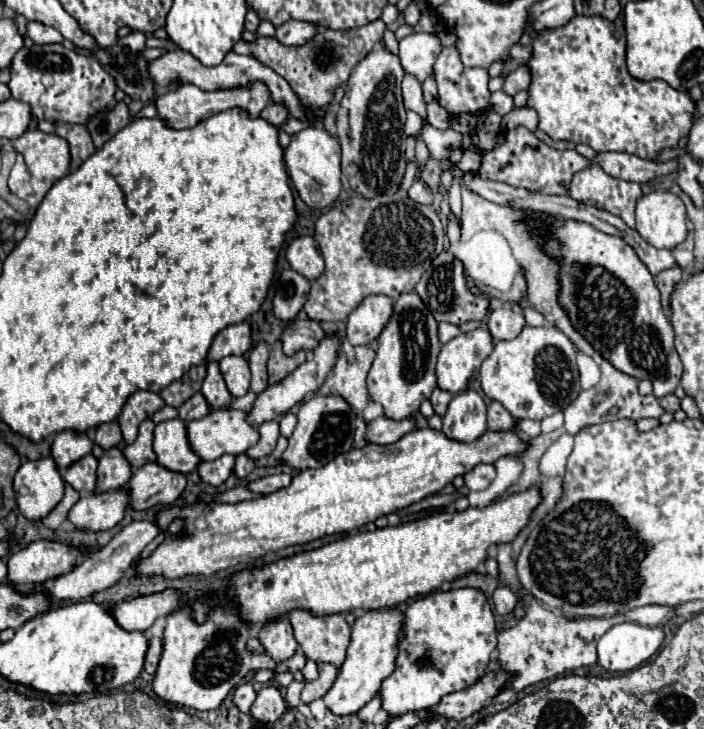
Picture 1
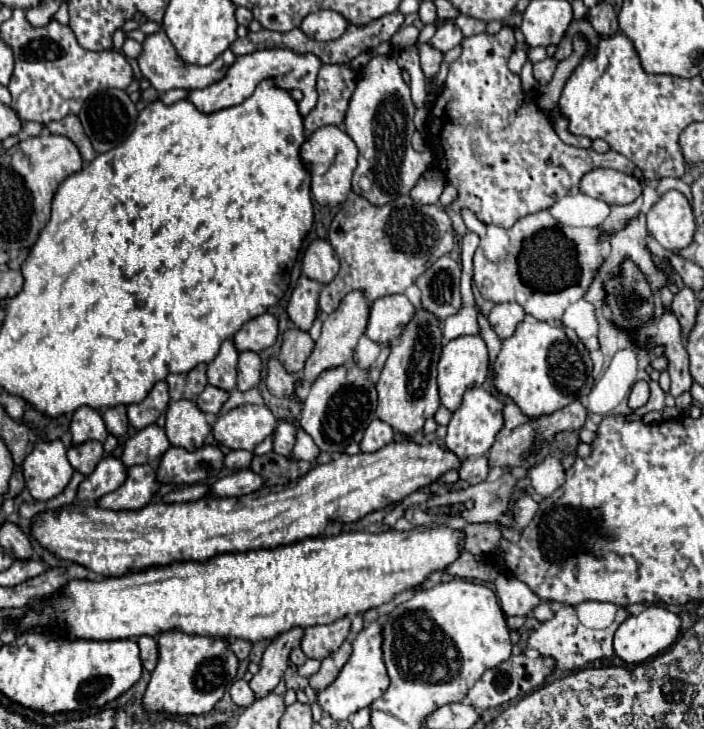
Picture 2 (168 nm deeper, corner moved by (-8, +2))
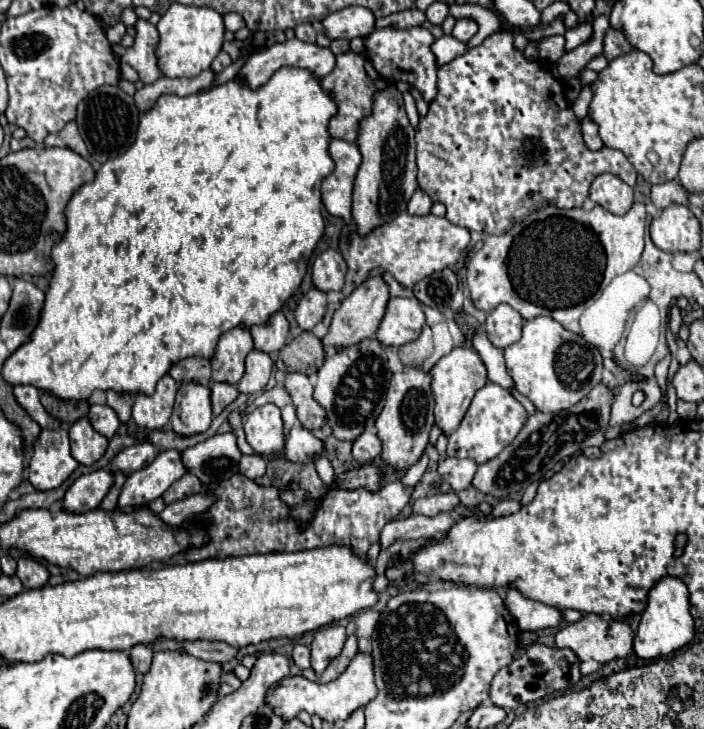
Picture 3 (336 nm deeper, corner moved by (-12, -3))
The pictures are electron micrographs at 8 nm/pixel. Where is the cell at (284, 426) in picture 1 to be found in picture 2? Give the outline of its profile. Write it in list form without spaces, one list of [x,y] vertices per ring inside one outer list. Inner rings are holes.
[[[300,426],[296,428],[296,444],[294,444],[292,456],[298,460],[308,460],[308,462],[312,462],[318,456],[318,448],[314,440]]]

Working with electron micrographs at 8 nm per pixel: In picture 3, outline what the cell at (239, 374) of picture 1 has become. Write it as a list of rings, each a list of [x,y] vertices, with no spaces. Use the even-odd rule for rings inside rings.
[[[252,349],[246,357],[246,373],[244,377],[238,381],[238,391],[240,393],[260,393],[264,391],[268,379],[270,379],[270,373],[272,373],[272,359],[268,353],[264,351],[258,351],[258,349]]]

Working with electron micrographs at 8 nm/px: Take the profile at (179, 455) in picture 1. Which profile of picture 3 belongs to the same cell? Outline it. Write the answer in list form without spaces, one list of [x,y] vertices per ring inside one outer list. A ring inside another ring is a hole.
[[[182,383],[176,393],[174,413],[170,417],[170,427],[178,435],[196,435],[210,427],[212,405],[210,387],[202,383]]]

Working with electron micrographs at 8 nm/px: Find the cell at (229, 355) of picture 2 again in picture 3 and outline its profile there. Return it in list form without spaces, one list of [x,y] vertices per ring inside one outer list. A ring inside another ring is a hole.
[[[238,325],[226,331],[220,337],[216,353],[212,357],[212,381],[238,383],[244,375],[244,359],[252,351],[252,347],[254,345],[248,327]]]

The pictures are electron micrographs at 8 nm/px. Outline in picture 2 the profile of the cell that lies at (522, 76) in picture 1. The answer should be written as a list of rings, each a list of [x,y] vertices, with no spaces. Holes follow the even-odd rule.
[[[546,58],[546,60],[542,60],[542,62],[536,62],[534,64],[534,78],[540,82],[540,84],[548,84],[550,82],[550,78],[552,78],[552,74],[554,74],[554,70],[556,70],[556,60],[554,58]]]

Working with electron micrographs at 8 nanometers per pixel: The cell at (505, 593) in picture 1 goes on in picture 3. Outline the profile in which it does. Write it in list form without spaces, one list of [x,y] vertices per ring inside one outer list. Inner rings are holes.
[[[508,589],[506,607],[516,617],[522,631],[538,631],[546,627],[558,627],[562,621],[562,611],[540,601],[526,599],[520,591]]]

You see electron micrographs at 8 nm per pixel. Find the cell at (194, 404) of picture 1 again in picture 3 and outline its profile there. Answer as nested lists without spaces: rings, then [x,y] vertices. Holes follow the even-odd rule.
[[[212,383],[212,409],[218,415],[224,407],[228,407],[238,397],[238,389],[230,383]]]

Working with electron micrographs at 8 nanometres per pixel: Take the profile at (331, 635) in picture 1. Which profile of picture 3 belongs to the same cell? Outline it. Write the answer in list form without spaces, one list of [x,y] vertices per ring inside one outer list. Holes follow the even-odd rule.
[[[324,627],[314,633],[312,641],[312,671],[316,677],[328,667],[328,663],[340,655],[346,641],[344,627]]]

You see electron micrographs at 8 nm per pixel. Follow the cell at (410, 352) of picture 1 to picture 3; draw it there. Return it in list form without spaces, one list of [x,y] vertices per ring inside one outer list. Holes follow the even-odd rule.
[[[408,369],[406,373],[392,375],[384,409],[376,419],[376,435],[382,441],[382,461],[394,471],[406,471],[418,463],[428,445],[428,435],[434,425],[434,395],[430,381],[430,375],[422,369]]]

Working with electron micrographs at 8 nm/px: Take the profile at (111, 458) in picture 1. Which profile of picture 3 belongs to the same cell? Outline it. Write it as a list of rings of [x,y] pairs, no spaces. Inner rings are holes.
[[[106,469],[78,477],[64,493],[62,507],[66,511],[92,511],[100,505],[112,487],[112,473]]]

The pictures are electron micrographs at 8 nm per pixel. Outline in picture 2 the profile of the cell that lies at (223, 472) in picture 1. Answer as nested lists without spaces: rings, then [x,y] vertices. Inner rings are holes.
[[[232,450],[226,454],[224,458],[224,468],[228,472],[236,472],[236,470],[244,470],[250,466],[254,454],[252,452],[246,452],[246,450]]]

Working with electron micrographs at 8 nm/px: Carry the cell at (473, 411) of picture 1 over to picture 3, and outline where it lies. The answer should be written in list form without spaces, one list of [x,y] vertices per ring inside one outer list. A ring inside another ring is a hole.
[[[486,383],[480,391],[476,391],[468,413],[464,415],[460,427],[448,437],[448,457],[468,457],[478,465],[494,459],[524,427],[524,419],[528,419],[526,409],[512,397],[510,391],[502,389],[496,383]]]

